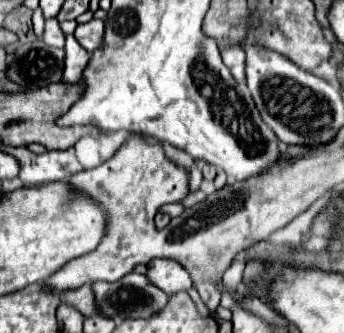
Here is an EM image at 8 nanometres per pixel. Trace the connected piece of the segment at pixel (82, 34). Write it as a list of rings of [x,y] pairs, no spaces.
[[[90,20],[88,24],[78,24],[74,36],[88,52],[94,52],[104,38],[104,22],[102,20]]]

